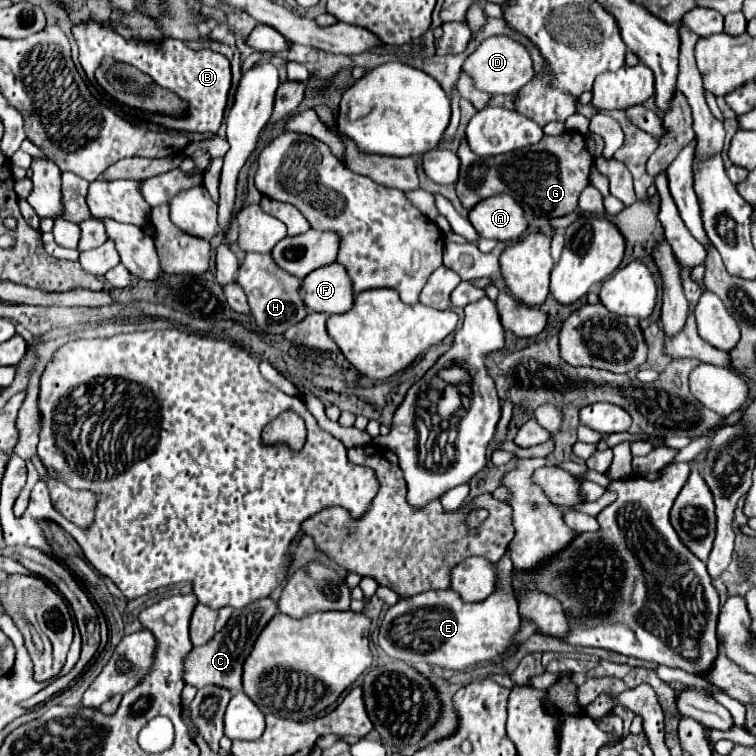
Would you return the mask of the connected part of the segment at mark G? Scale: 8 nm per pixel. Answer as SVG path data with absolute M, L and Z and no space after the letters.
M564 132L560 136L544 136L538 144L524 150L498 156L476 156L466 138L460 140L458 148L460 176L456 182L456 194L466 210L494 194L510 194L528 216L556 218L576 210L580 192L590 184L588 172L592 156L584 148L584 136L576 132Z

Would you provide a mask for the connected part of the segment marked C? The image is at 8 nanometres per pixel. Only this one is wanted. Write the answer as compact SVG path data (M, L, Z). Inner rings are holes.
M270 598L256 600L248 604L248 608L234 610L228 624L224 626L222 632L218 632L208 644L192 648L186 658L184 658L184 684L190 684L194 688L204 688L204 686L220 686L230 692L240 692L242 690L242 664L248 658L256 638L264 630L264 626L270 622L270 618L278 612L276 602Z

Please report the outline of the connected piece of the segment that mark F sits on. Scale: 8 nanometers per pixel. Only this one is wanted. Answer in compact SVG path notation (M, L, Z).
M334 262L334 264L322 266L314 272L310 272L304 278L304 302L308 304L310 312L324 312L328 316L348 312L354 304L354 290L352 290L352 280L350 280L346 268L338 262Z

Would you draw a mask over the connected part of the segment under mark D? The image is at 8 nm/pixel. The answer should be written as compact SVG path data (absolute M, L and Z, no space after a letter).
M490 36L466 58L464 70L474 78L474 84L478 90L484 90L488 94L512 94L518 92L522 86L526 86L534 78L534 66L530 52L524 44L512 40L510 36Z

